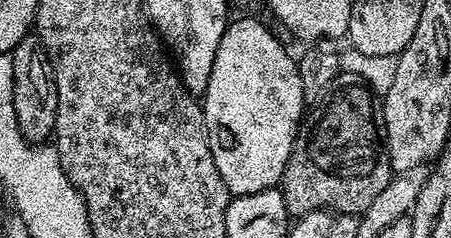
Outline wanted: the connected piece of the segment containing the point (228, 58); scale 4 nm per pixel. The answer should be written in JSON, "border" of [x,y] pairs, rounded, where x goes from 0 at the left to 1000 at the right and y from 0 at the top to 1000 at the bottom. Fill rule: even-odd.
{"border":[[[517,80],[492,143],[492,176],[483,176],[483,227],[475,227],[475,294],[466,294],[448,450],[475,697],[483,697],[483,731],[492,731],[492,765],[501,765],[514,824],[572,815],[614,786],[630,752],[630,702],[678,471],[670,328],[656,273],[652,235],[621,189],[619,160],[568,84]]]}

